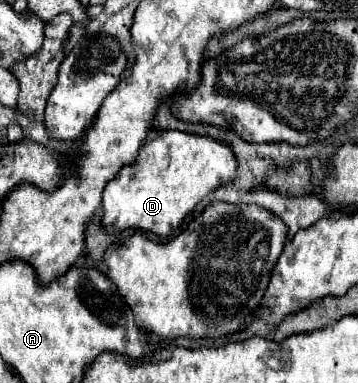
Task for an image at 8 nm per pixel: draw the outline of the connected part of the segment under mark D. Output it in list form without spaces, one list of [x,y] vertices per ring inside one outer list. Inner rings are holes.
[[[163,131],[159,137],[149,139],[141,149],[139,157],[133,165],[125,165],[115,179],[111,179],[103,191],[103,225],[109,233],[121,233],[125,229],[145,229],[157,235],[175,233],[183,219],[195,209],[195,205],[213,189],[223,185],[223,181],[235,175],[235,155],[231,155],[229,147],[223,143],[215,143],[215,139],[197,137],[181,131]]]

